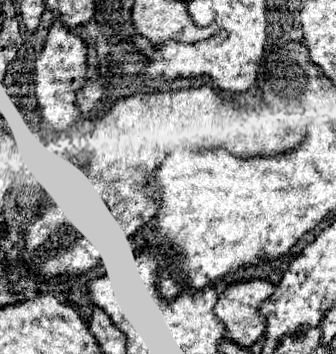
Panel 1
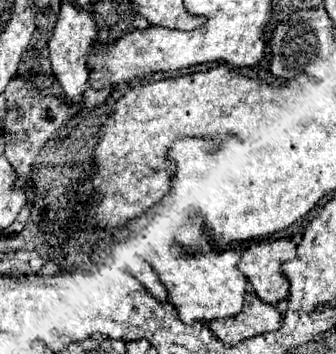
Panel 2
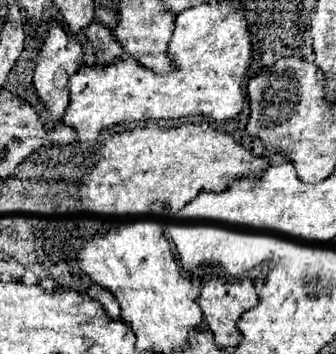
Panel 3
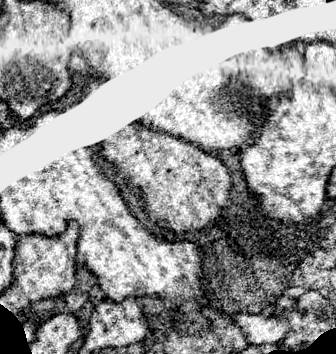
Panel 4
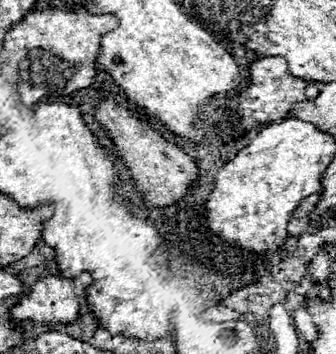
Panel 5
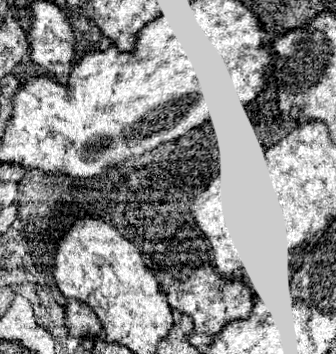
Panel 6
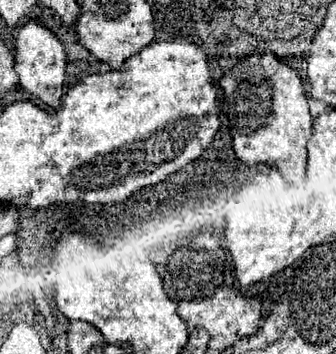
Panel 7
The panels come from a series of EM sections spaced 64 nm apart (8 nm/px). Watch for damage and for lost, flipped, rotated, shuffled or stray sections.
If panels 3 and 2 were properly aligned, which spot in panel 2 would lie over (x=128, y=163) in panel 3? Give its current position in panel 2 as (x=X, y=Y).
(x=153, y=121)

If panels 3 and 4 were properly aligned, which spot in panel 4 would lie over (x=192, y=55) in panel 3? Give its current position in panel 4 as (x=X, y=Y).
(x=46, y=201)

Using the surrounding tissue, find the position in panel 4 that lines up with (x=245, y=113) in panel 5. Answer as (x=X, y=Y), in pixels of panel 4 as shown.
(x=249, y=96)

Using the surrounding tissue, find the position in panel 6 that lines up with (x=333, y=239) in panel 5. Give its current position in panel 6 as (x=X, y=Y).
(x=63, y=342)

